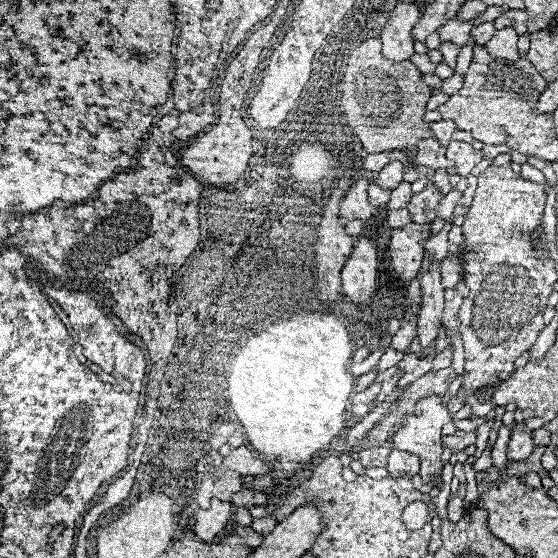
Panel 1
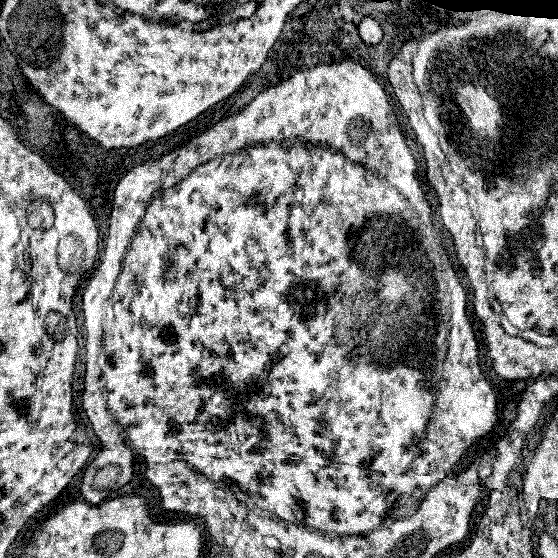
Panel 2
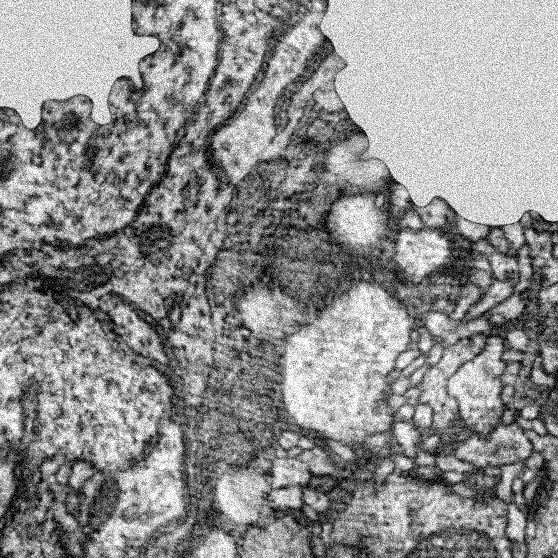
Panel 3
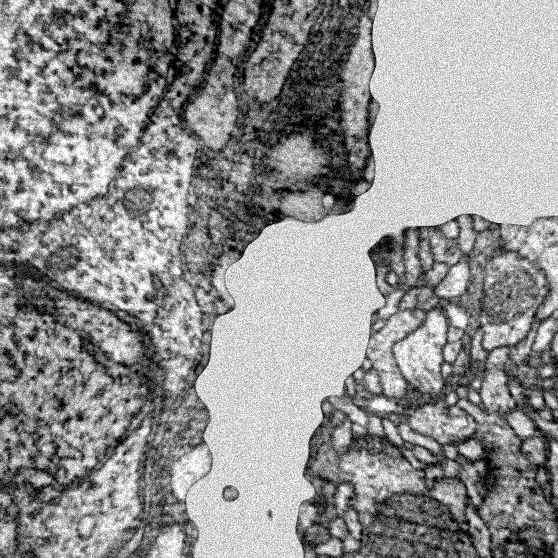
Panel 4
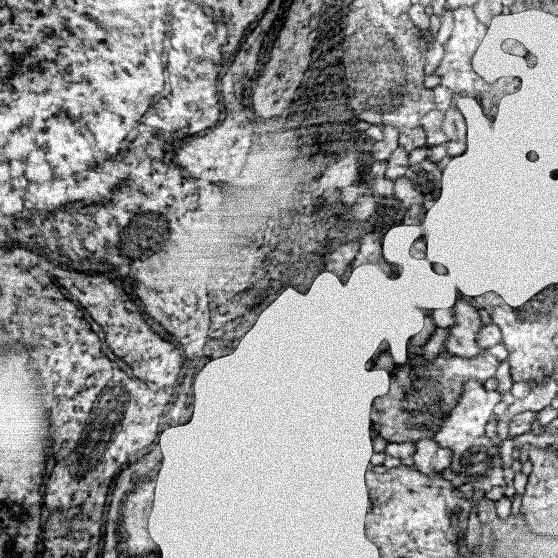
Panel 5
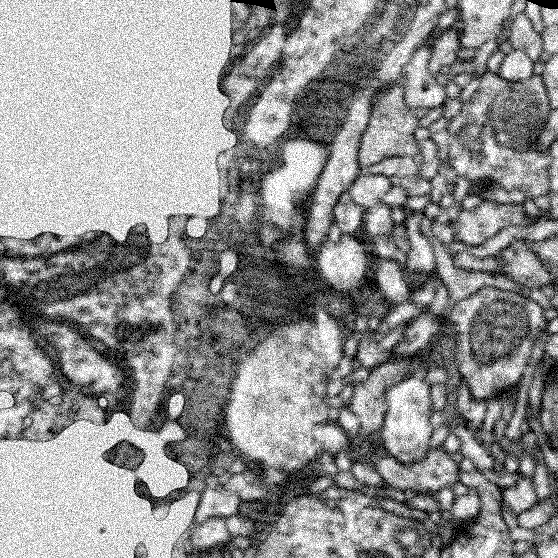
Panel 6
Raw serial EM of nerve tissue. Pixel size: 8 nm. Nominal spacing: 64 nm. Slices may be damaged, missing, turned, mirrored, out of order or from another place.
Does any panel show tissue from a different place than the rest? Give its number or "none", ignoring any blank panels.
2

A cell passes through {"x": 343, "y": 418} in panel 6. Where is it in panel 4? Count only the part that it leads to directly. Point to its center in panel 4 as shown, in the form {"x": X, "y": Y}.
{"x": 372, "y": 381}

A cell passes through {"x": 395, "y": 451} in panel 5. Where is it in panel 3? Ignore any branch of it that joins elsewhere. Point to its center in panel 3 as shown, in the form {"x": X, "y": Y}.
{"x": 447, "y": 463}

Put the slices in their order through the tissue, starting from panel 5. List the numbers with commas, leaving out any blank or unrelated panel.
5, 1, 6, 3, 4

